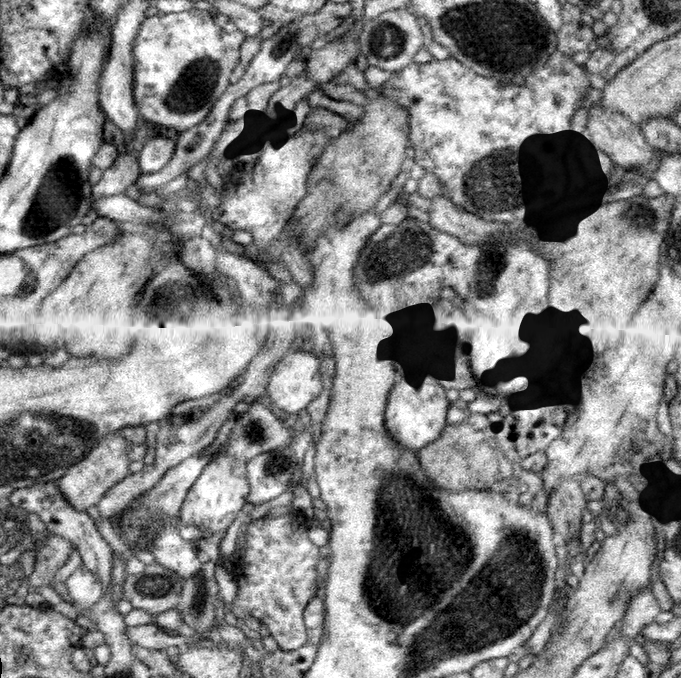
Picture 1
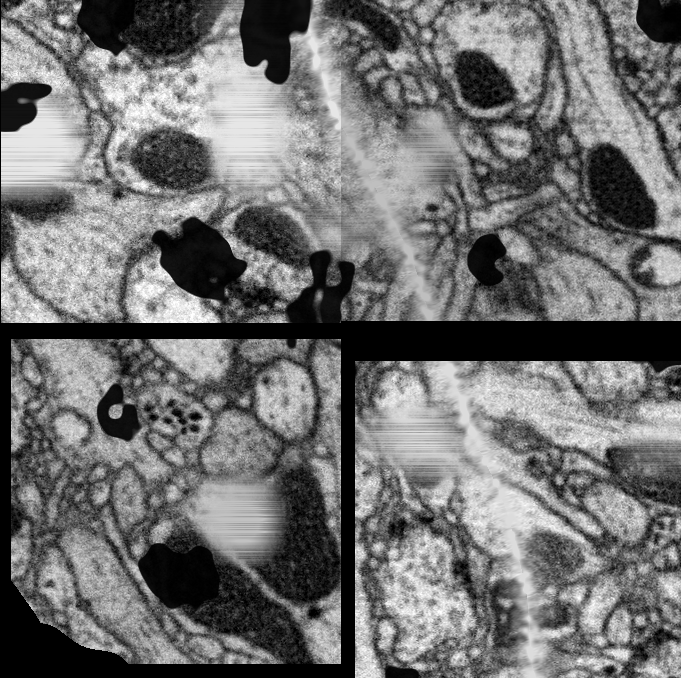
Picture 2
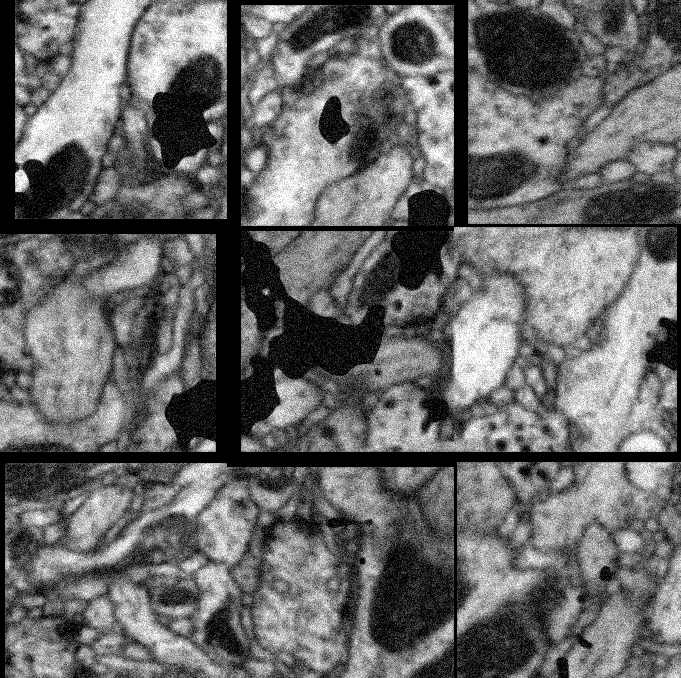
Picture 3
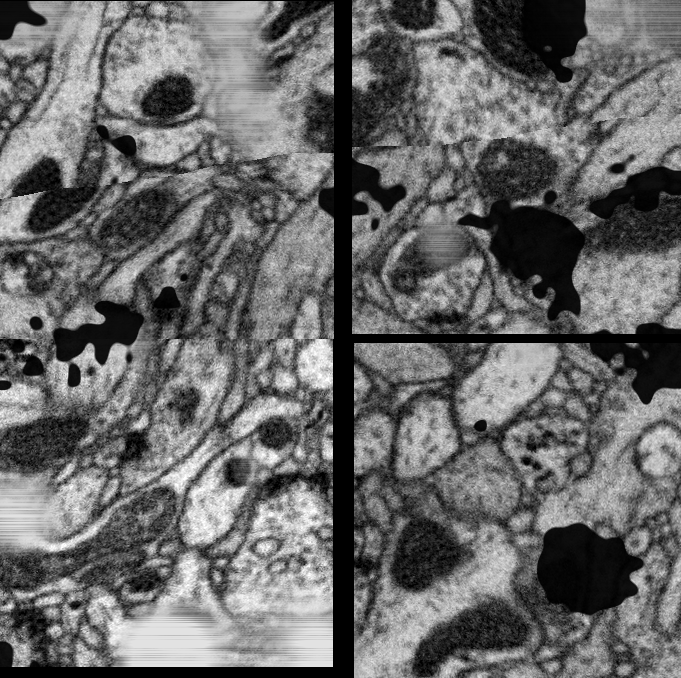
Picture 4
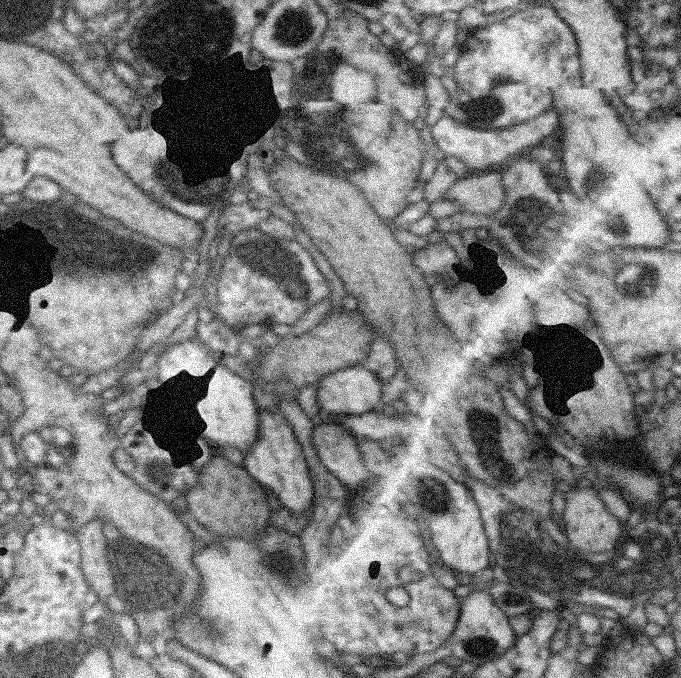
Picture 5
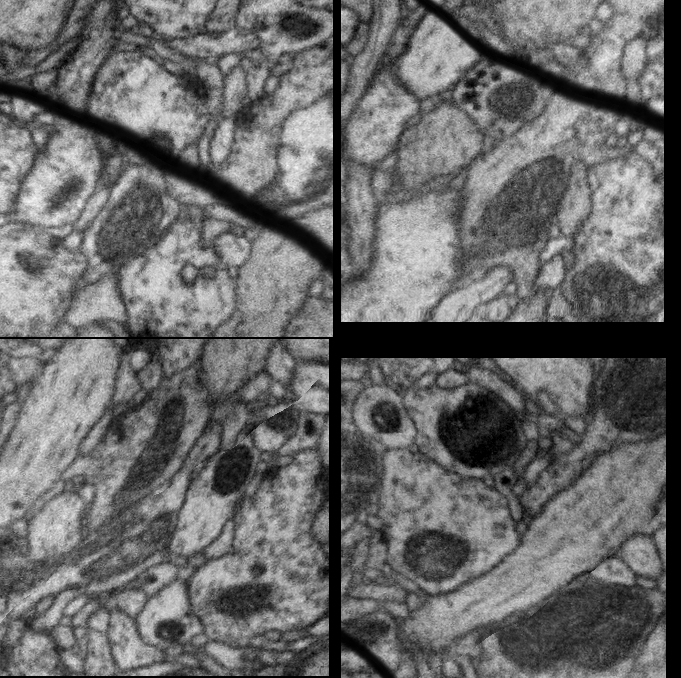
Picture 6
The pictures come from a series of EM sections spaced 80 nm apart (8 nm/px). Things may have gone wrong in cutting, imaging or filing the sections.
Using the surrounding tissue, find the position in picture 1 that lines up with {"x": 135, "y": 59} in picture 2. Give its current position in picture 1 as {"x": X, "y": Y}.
{"x": 532, "y": 82}

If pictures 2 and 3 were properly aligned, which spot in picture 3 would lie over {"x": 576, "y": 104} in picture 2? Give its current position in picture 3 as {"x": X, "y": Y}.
{"x": 107, "y": 103}

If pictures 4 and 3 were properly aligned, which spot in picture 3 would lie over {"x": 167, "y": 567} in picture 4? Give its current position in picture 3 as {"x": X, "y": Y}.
{"x": 198, "y": 586}

